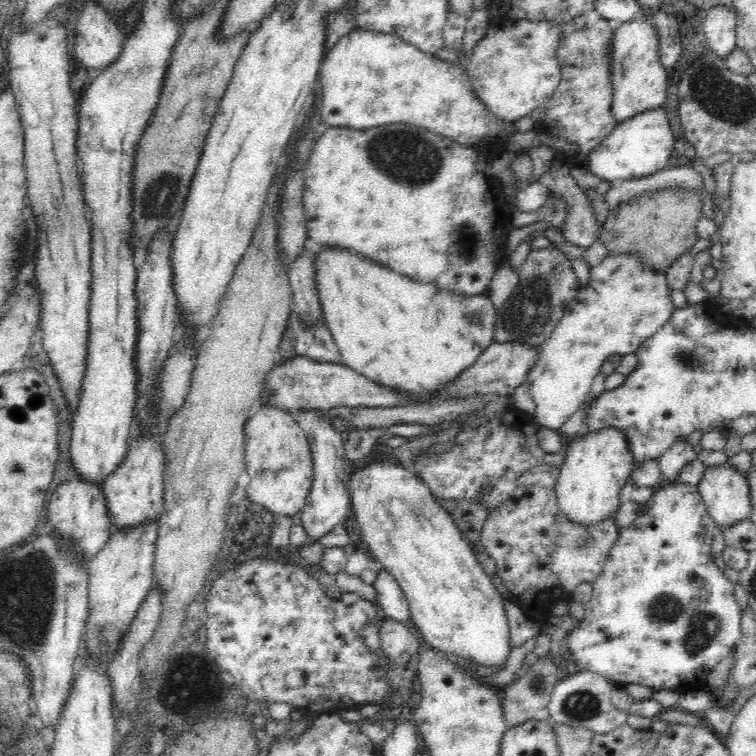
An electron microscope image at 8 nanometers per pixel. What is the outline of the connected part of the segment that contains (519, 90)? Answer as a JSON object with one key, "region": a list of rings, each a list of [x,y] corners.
{"region":[[[510,20],[492,25],[473,49],[467,66],[475,96],[490,113],[506,122],[529,116],[554,94],[562,78],[557,57],[562,27],[551,20]]]}

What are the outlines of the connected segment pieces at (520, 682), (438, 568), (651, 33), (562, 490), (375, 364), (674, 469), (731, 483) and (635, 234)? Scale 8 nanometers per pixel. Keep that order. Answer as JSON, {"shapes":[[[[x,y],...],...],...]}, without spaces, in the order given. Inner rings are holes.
{"shapes":[[[[567,648],[561,652],[559,657],[555,657],[552,653],[538,657],[533,664],[528,666],[524,676],[516,676],[512,683],[508,683],[502,688],[503,718],[512,726],[525,724],[531,719],[549,721],[548,704],[550,704],[556,684],[558,684],[558,681],[563,680],[565,674],[574,676],[580,669],[578,664],[572,660],[571,652]]],[[[387,459],[374,460],[358,467],[350,476],[347,489],[361,540],[367,544],[371,559],[383,566],[404,591],[408,599],[410,622],[420,640],[423,639],[448,657],[470,664],[472,668],[480,665],[500,670],[513,647],[503,598],[494,587],[490,575],[478,562],[475,551],[462,538],[451,513],[440,506],[416,473]]],[[[640,19],[639,21],[623,22],[612,30],[612,40],[610,40],[610,83],[612,83],[612,104],[610,111],[614,115],[616,124],[624,122],[638,113],[660,108],[666,102],[666,69],[658,61],[658,37],[650,21]]],[[[603,428],[576,437],[569,442],[565,459],[559,467],[555,493],[560,511],[578,525],[610,518],[621,505],[620,490],[628,483],[634,468],[634,457],[622,431]]],[[[328,246],[318,250],[314,256],[314,283],[318,289],[323,320],[340,351],[342,363],[382,386],[415,396],[434,394],[472,366],[476,358],[495,342],[496,308],[487,293],[468,296],[440,291],[437,286],[417,282],[347,248]]],[[[678,439],[658,460],[662,487],[680,484],[680,470],[697,458],[697,449],[687,439]]],[[[726,463],[721,467],[707,467],[697,488],[718,530],[723,531],[751,515],[748,480],[732,465]]],[[[662,189],[661,191],[646,191],[642,196],[636,196],[631,200],[623,202],[615,210],[609,212],[606,221],[601,226],[600,240],[604,244],[608,255],[623,255],[630,253],[630,255],[638,255],[639,258],[644,262],[645,268],[650,268],[655,272],[666,272],[667,269],[679,258],[681,254],[688,251],[694,244],[699,240],[696,233],[696,224],[698,218],[701,216],[701,198],[696,193],[688,193],[688,191],[682,191],[682,189]]]]}

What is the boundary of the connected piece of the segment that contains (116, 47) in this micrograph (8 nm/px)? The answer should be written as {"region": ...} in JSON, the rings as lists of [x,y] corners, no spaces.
{"region":[[[88,2],[77,12],[74,31],[71,53],[75,58],[78,58],[78,62],[82,62],[82,66],[92,77],[98,72],[105,71],[105,68],[120,56],[125,36],[118,29],[114,19],[110,19],[110,15],[95,2]]]}

